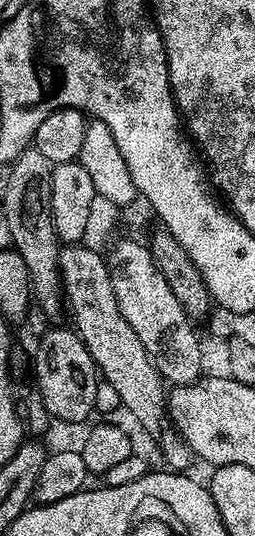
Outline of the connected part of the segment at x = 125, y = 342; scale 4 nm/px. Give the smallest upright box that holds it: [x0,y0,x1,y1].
[59,244,193,472]

